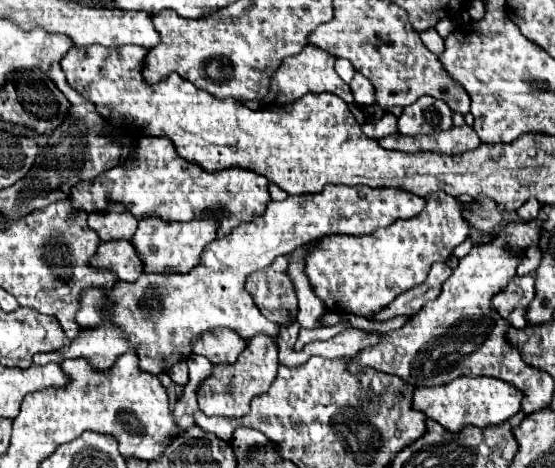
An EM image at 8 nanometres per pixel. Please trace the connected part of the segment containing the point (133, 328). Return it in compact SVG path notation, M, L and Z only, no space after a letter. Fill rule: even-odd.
M327 184L322 189L322 193L318 193L318 195L302 195L302 197L290 195L288 199L284 199L280 203L272 201L266 207L264 215L256 217L252 223L242 223L228 237L220 237L220 239L208 243L202 251L200 263L190 273L184 273L184 275L144 273L134 283L116 281L110 291L104 291L98 287L82 291L80 309L76 313L76 323L82 329L80 335L70 343L70 347L62 347L54 353L34 355L32 363L46 365L52 361L60 363L60 359L64 361L64 359L84 357L92 367L96 367L96 371L106 371L116 363L116 359L122 353L127 352L128 349L134 349L140 359L140 369L146 373L152 373L152 375L160 375L160 373L166 373L172 363L176 363L180 359L188 359L192 355L192 345L190 345L192 339L214 327L230 327L244 339L252 339L256 333L276 335L278 325L264 319L264 315L254 305L250 293L244 289L244 279L252 271L264 269L276 257L290 255L294 249L306 245L306 243L318 241L326 235L338 235L338 233L364 235L374 229L388 227L398 219L410 219L410 217L418 215L424 205L426 205L426 199L422 199L410 191L404 191L404 189L392 189L392 187L390 189L384 189L384 187L372 189L372 187L364 185L349 187L335 184ZM108 305L114 305L114 309L110 313L106 313Z

